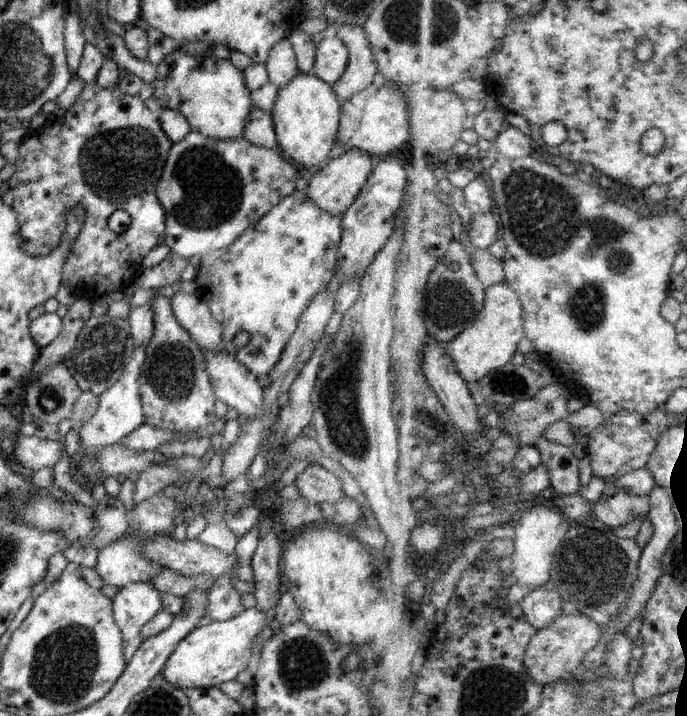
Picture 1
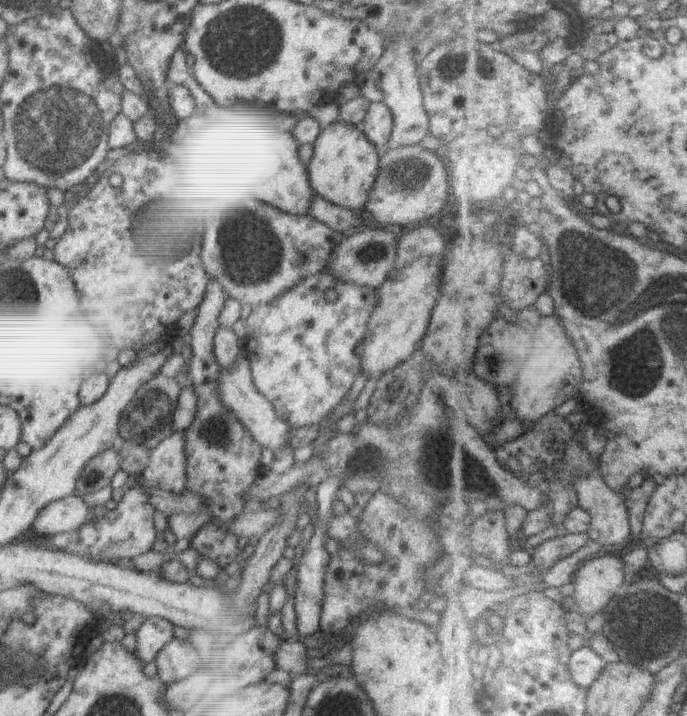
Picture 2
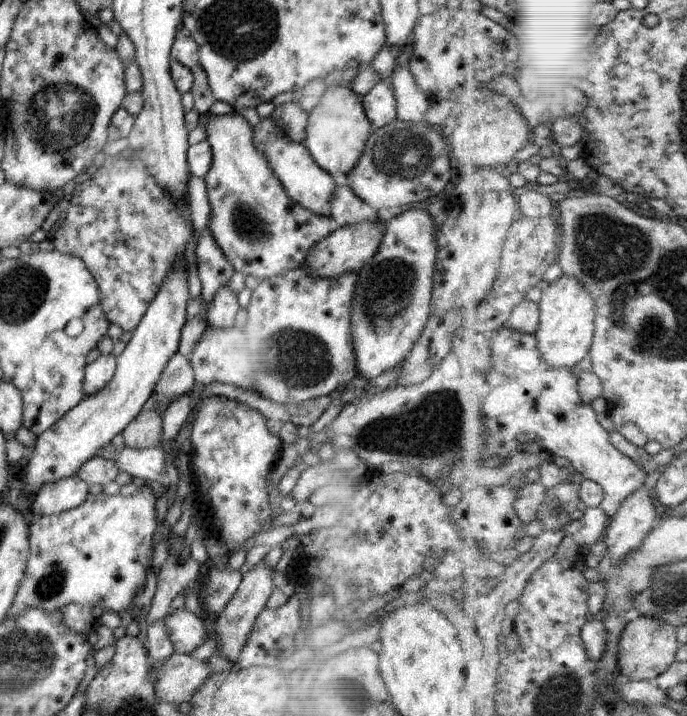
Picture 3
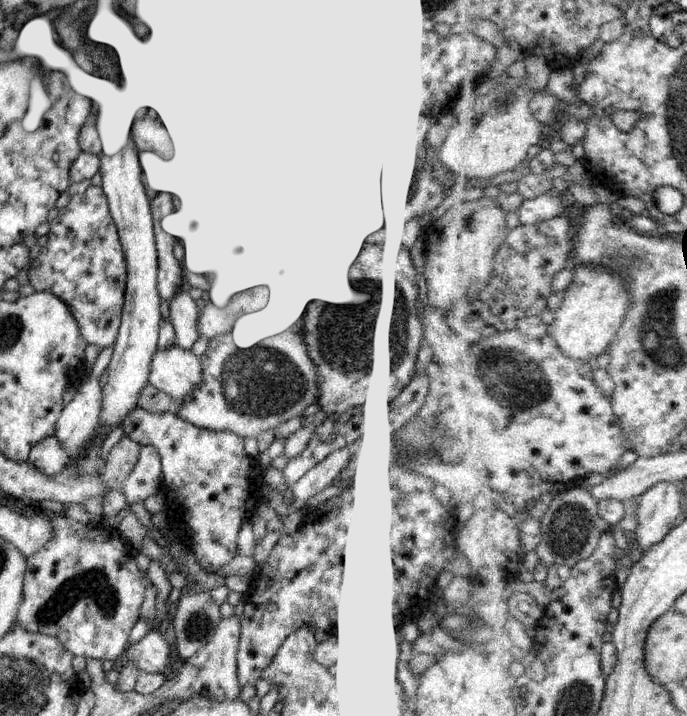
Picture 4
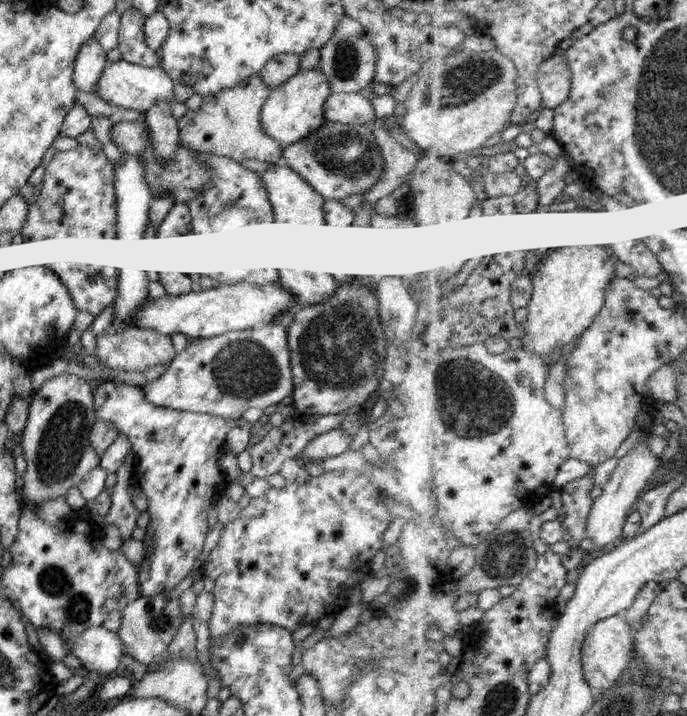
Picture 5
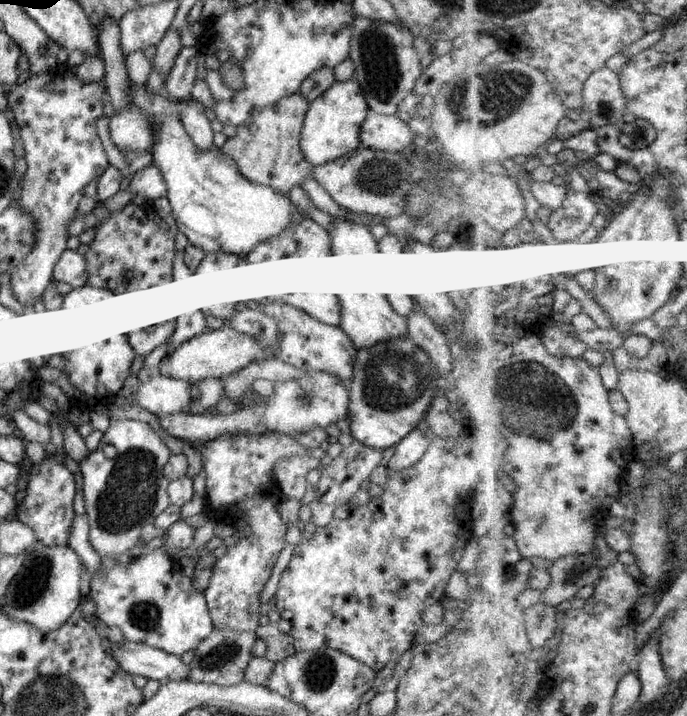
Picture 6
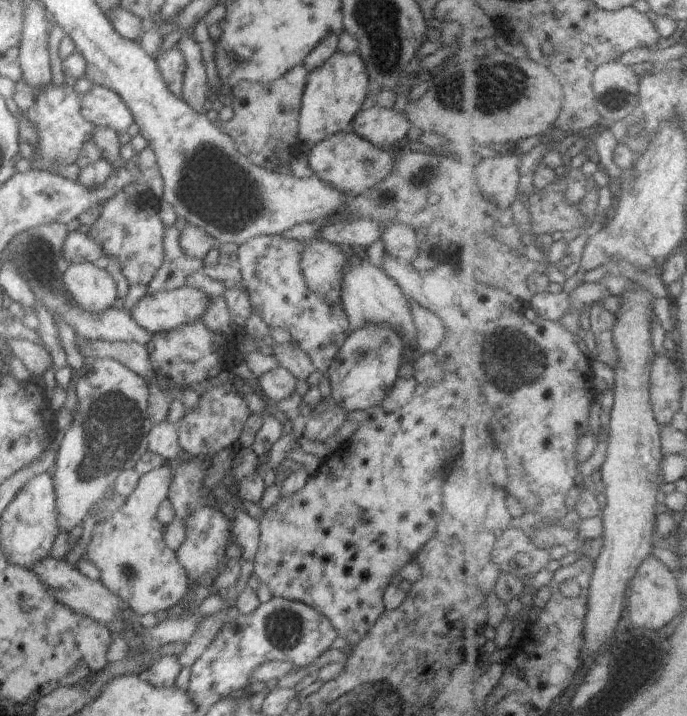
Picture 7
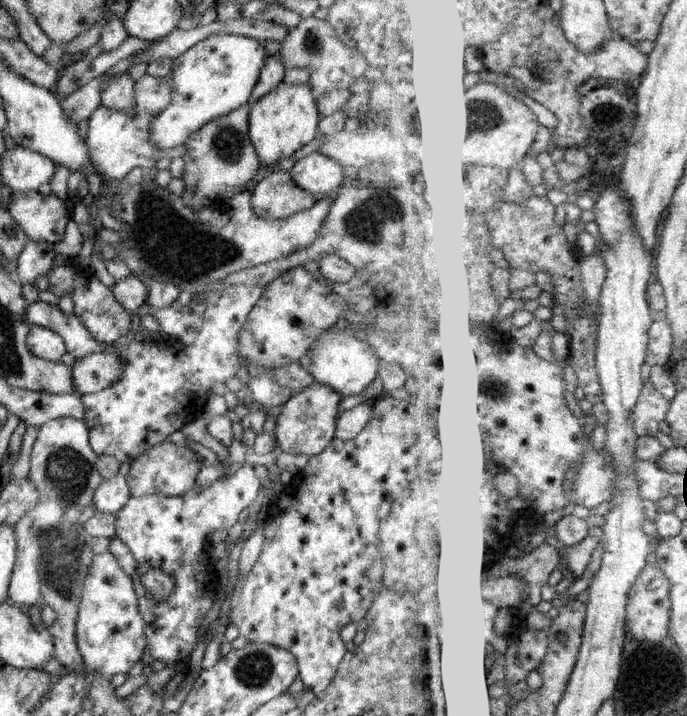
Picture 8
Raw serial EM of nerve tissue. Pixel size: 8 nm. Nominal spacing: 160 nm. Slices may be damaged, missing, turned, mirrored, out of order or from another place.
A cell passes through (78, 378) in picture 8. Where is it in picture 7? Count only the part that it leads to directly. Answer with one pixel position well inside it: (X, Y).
(161, 312)

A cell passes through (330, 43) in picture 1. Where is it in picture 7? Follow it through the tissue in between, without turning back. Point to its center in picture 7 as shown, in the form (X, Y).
(383, 127)

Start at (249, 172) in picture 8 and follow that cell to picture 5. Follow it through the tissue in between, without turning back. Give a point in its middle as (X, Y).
(228, 126)

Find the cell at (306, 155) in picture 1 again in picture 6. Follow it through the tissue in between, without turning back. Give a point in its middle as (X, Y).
(331, 129)

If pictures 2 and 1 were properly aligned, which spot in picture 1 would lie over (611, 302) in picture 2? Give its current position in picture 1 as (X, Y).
(563, 246)

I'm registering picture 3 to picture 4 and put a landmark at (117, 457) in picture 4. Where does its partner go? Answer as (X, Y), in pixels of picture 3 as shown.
(135, 425)

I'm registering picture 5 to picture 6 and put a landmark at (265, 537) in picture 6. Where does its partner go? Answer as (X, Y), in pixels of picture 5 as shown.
(195, 503)

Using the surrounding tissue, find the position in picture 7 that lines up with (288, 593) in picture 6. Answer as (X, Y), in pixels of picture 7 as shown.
(260, 548)

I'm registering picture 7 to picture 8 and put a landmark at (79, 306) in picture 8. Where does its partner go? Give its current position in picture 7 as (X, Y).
(134, 248)

